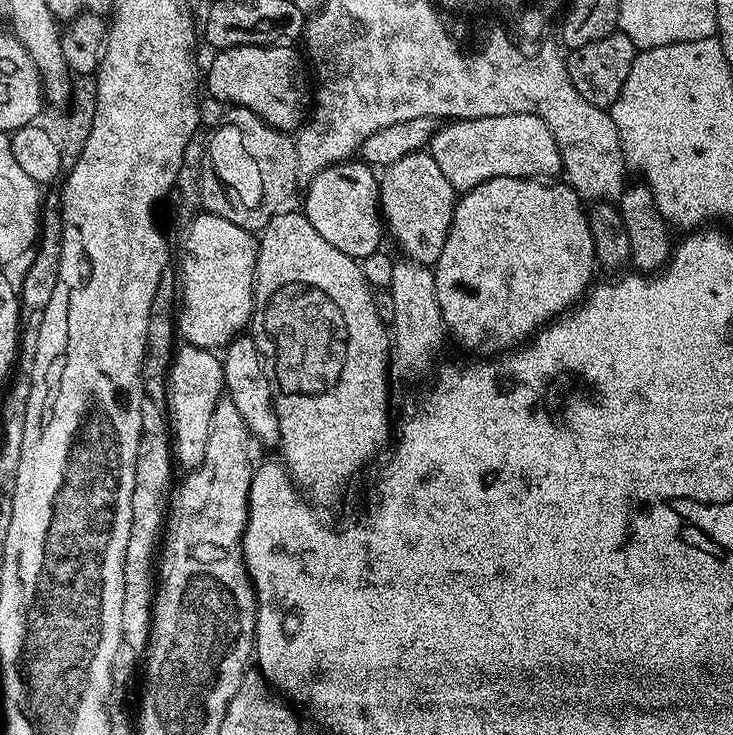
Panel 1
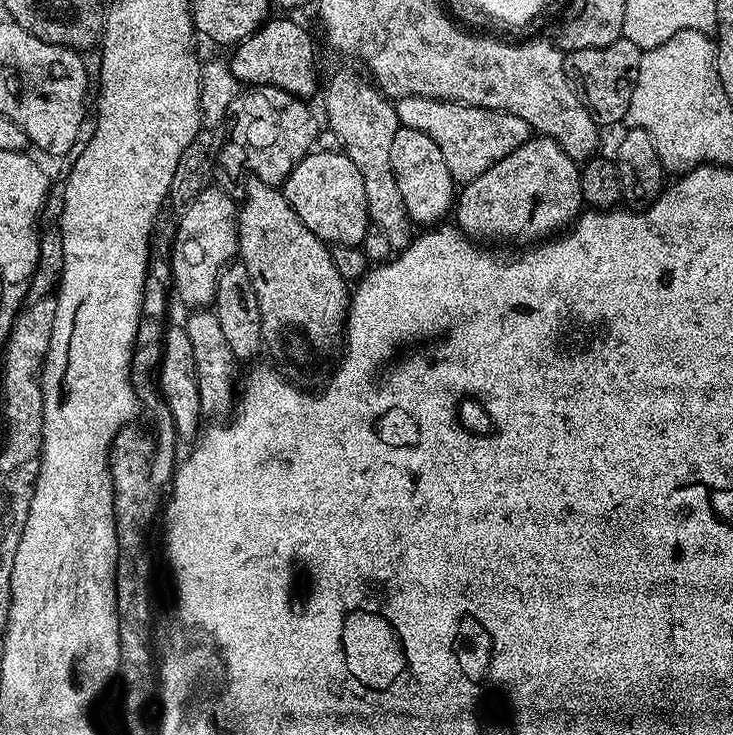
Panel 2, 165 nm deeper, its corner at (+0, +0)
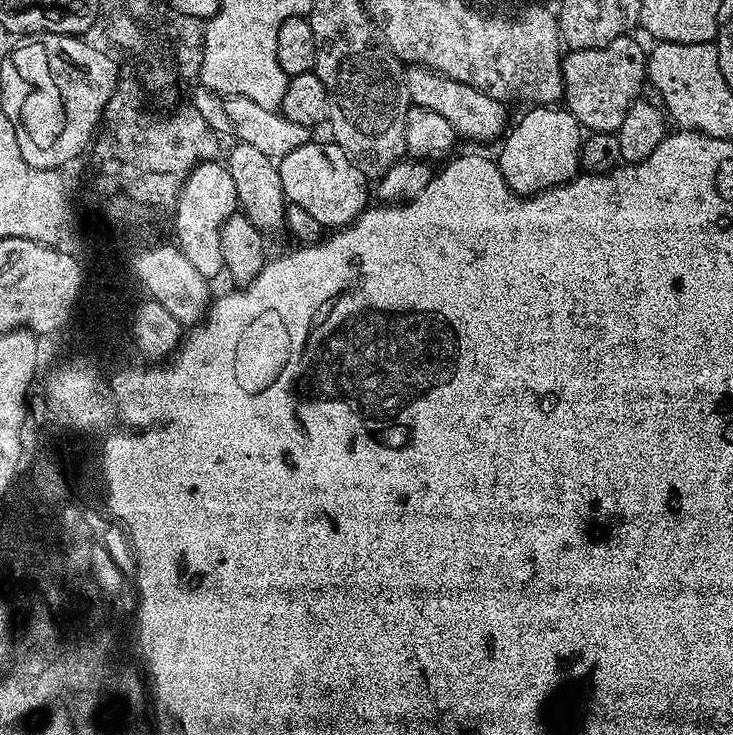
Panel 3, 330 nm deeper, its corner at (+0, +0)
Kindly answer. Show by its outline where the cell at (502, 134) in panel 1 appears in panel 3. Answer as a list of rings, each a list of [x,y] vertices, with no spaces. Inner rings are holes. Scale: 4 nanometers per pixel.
[[[408,66],[404,70],[404,85],[408,91],[408,99],[417,108],[435,110],[442,114],[450,126],[454,126],[457,137],[468,140],[492,140],[503,137],[508,116],[504,113],[505,105],[499,100],[490,98],[470,86],[466,82],[454,82],[437,72],[431,72],[428,68]]]

